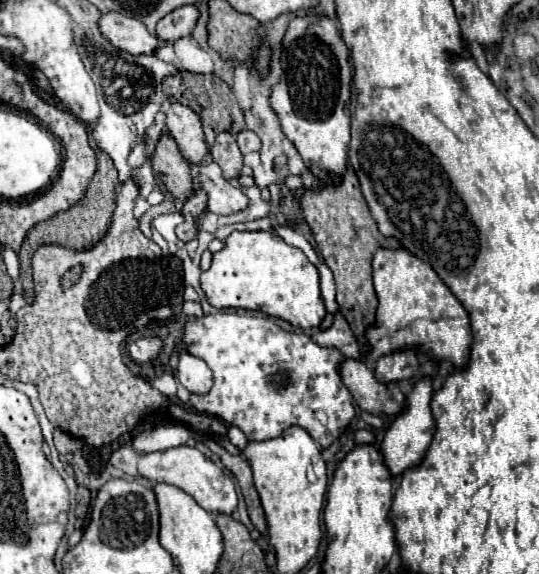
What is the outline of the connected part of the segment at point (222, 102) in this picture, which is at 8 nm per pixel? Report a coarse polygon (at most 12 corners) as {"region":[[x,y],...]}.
{"region":[[189,71],[165,91],[199,113],[209,145],[245,129],[235,95],[215,75]]}

